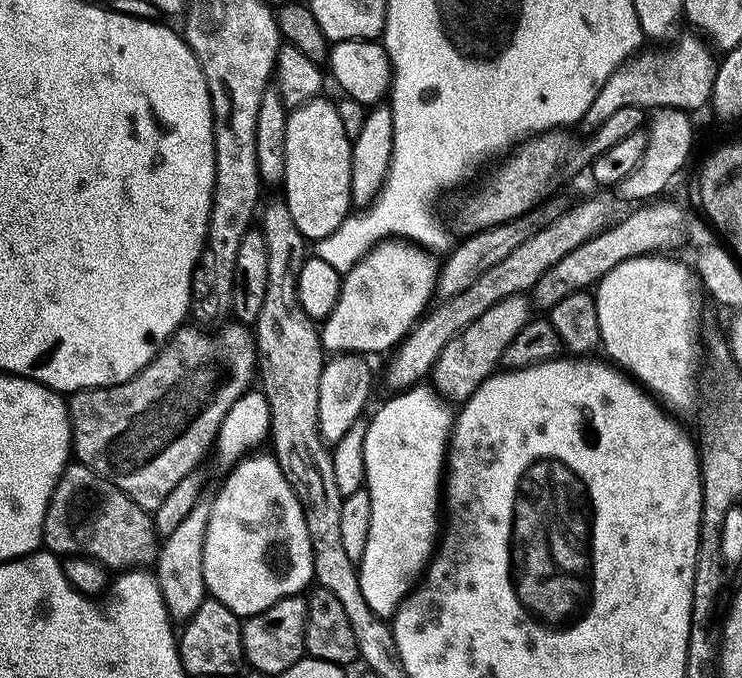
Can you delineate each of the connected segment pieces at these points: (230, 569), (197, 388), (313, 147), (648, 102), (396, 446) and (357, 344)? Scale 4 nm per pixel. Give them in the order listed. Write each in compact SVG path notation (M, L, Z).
M249 454L227 473L220 493L212 500L210 522L206 526L206 546L202 558L207 595L222 602L235 616L256 616L287 596L301 595L313 583L312 549L306 518L294 490L286 482L276 457Z
M225 322L214 334L200 326L188 327L175 329L164 348L162 344L156 357L134 378L105 388L84 388L67 397L75 459L99 476L105 476L149 514L162 506L166 494L170 494L182 478L197 471L200 459L207 452L209 455L215 445L230 406L249 391L251 384L248 383L251 380L253 383L258 372L256 338L249 325Z
M317 98L291 109L286 122L286 174L282 199L288 205L294 226L305 241L315 242L334 234L350 215L350 162L352 141L346 138L338 110L330 99Z
M637 55L622 64L603 84L602 90L595 96L594 102L580 123L580 130L583 130L586 136L592 135L620 109L658 110L662 107L673 107L681 111L695 112L694 110L703 105L705 107L709 103L712 89L704 80L700 82L700 80L692 81L676 76L665 76L659 60L644 55Z
M421 382L415 388L405 388L389 397L373 414L372 420L367 421L364 482L370 494L370 534L366 537L366 554L362 554L358 562L362 594L370 610L385 618L395 614L396 607L412 591L434 555L434 545L438 540L438 513L442 508L442 477L446 472L448 441L454 423L449 401L427 383Z
M399 238L390 240L381 240L375 248L372 248L360 259L354 267L348 272L343 273L340 281L340 297L334 306L334 310L329 316L322 321L320 328L320 341L324 347L325 353L328 354L369 354L368 352L384 352L395 349L400 341L412 331L412 325L415 324L422 316L425 315L426 309L429 307L428 299L433 299L436 289L436 279L439 276L439 263L433 258L431 251L425 250L411 242L405 242Z

